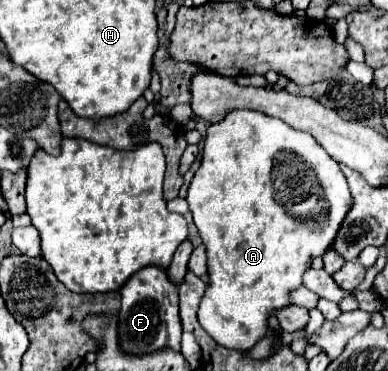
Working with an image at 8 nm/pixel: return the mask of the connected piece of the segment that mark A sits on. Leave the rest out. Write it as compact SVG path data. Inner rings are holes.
M230 110L220 122L208 126L200 168L194 174L186 196L208 254L210 286L198 310L202 328L224 348L250 350L256 340L266 334L268 314L290 304L288 292L302 284L304 268L332 244L332 236L336 236L336 228L340 228L340 220L344 220L344 212L348 212L352 204L350 198L338 162L306 132L294 130L282 120L252 110ZM272 196L324 196L328 208L324 210L324 216L300 220Z

